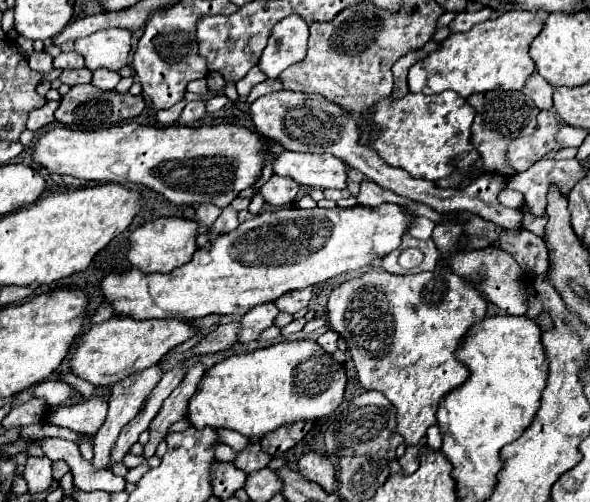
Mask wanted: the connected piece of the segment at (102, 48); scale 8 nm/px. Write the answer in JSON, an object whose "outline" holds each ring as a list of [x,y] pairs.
{"outline":[[[124,28],[98,30],[74,42],[74,50],[84,56],[88,70],[96,70],[100,66],[108,70],[120,70],[128,64],[130,48],[132,34]]]}

